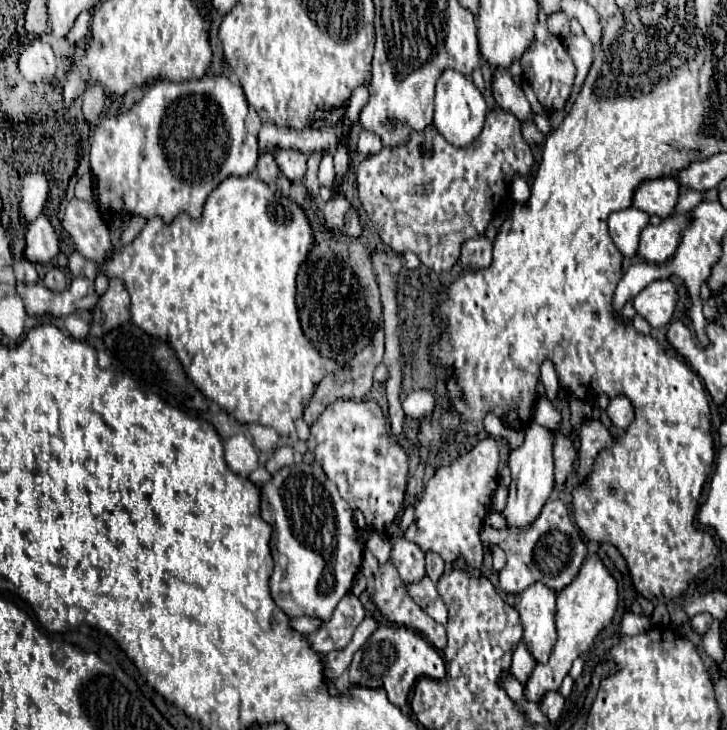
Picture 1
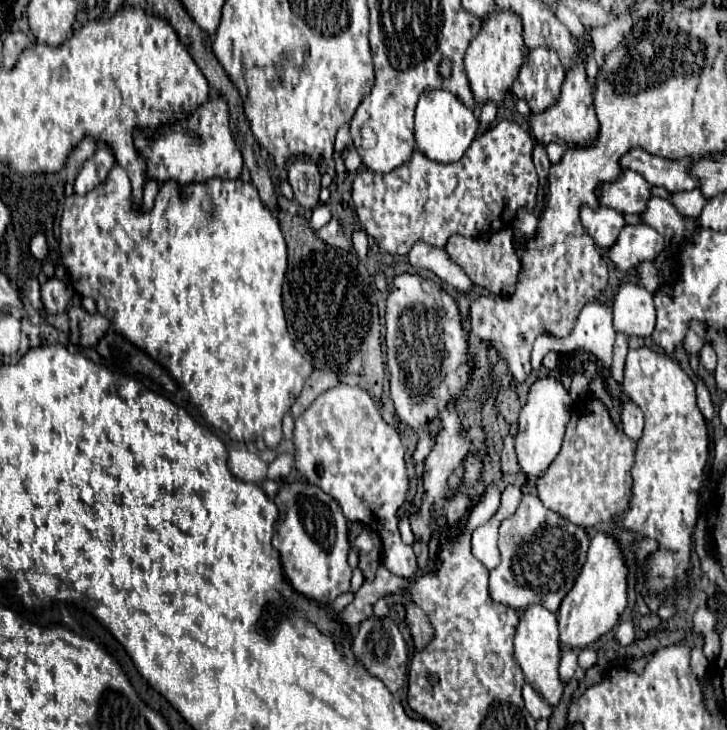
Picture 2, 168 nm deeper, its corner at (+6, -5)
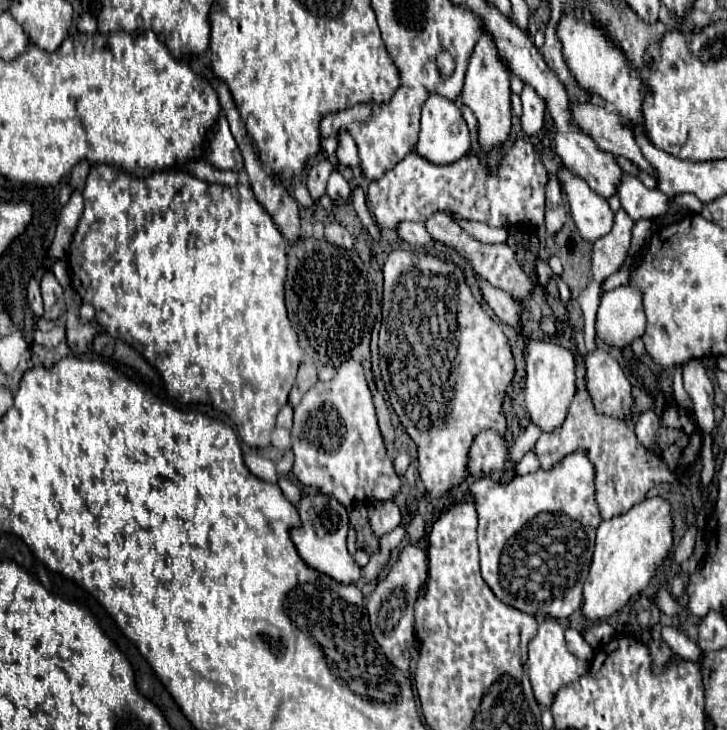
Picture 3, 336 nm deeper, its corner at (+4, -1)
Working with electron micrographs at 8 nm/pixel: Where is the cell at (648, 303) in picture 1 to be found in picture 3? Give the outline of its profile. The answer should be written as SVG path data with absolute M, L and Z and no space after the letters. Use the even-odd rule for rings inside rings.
M623 285L601 295L597 311L597 335L613 345L625 347L633 339L643 337L647 319L643 309L643 295L631 285Z

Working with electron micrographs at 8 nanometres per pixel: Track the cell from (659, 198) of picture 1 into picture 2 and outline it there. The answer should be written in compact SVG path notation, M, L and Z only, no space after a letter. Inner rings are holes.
M623 169L621 177L611 183L601 183L595 189L595 195L601 205L619 213L641 213L651 197L649 183L631 169Z

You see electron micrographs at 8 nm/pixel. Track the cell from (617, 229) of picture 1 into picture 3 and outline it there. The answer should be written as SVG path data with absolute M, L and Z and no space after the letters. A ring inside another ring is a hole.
M565 165L557 169L557 177L571 205L571 215L581 237L587 241L597 241L607 235L613 227L615 217L609 203L597 193L593 193L587 183L575 173L571 173Z

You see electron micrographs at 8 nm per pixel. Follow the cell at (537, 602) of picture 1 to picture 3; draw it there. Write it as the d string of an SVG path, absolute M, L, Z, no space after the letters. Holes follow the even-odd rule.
M545 617L539 623L537 635L529 641L527 671L529 671L529 679L531 679L531 685L533 685L533 693L535 693L537 703L541 707L547 707L553 701L553 695L559 691L559 687L563 687L567 683L573 683L573 681L577 681L579 677L583 677L587 673L587 663L581 663L581 659L573 657L567 651L565 631L559 625L559 621L551 619L551 617Z

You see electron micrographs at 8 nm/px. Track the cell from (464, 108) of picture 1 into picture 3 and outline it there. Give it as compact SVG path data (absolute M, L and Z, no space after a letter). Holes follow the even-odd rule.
M431 93L421 109L421 131L419 131L419 143L415 151L431 163L447 165L461 159L469 151L469 145L471 145L471 137L469 137L467 123L461 115L461 109L453 101L437 93Z

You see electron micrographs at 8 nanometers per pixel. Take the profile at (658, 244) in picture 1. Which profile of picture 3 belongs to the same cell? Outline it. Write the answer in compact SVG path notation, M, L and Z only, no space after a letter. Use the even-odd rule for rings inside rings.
M625 211L615 213L615 225L613 229L595 241L593 245L593 279L597 283L605 281L609 275L613 275L627 259L627 251L631 247L631 233L633 233L633 221L625 215Z

